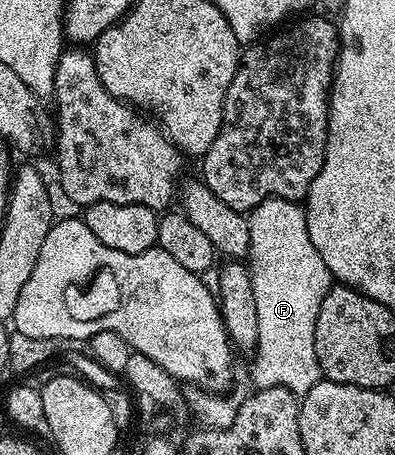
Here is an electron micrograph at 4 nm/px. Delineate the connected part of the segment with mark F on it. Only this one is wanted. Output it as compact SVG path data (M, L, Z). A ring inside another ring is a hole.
M267 199L250 212L249 270L257 297L257 345L251 379L256 388L284 387L302 397L321 378L315 352L317 313L333 279L309 241L306 210L289 199Z

